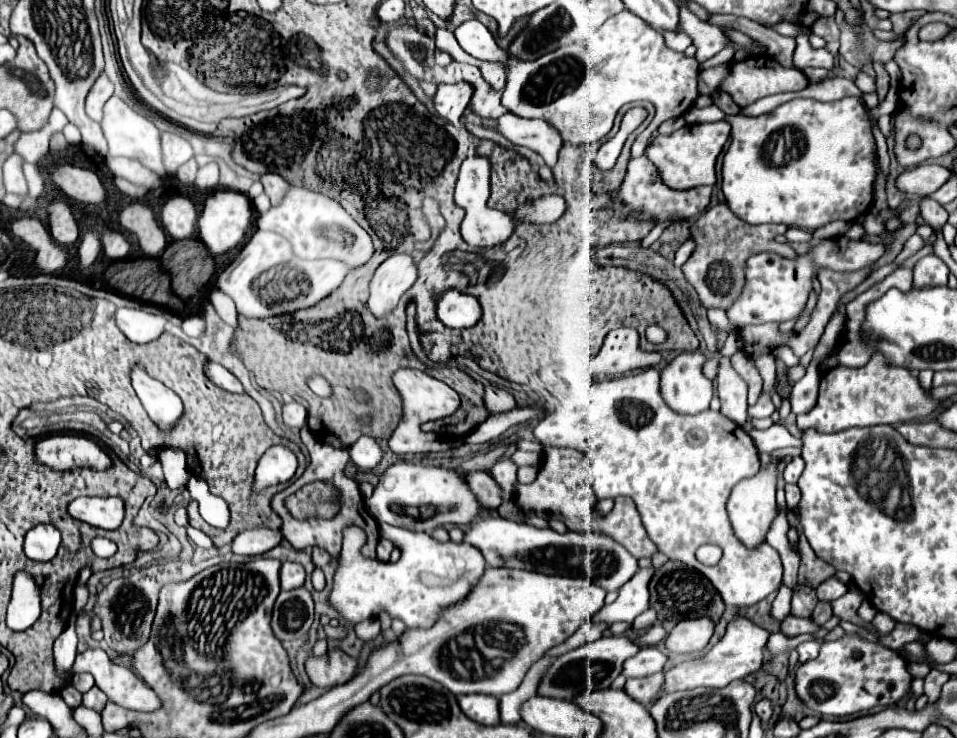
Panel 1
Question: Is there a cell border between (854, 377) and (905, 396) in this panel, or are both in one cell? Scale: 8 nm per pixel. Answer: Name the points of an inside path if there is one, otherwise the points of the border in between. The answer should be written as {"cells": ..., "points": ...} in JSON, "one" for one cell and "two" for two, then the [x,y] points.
{"cells":"one","points":[[904,392]]}

